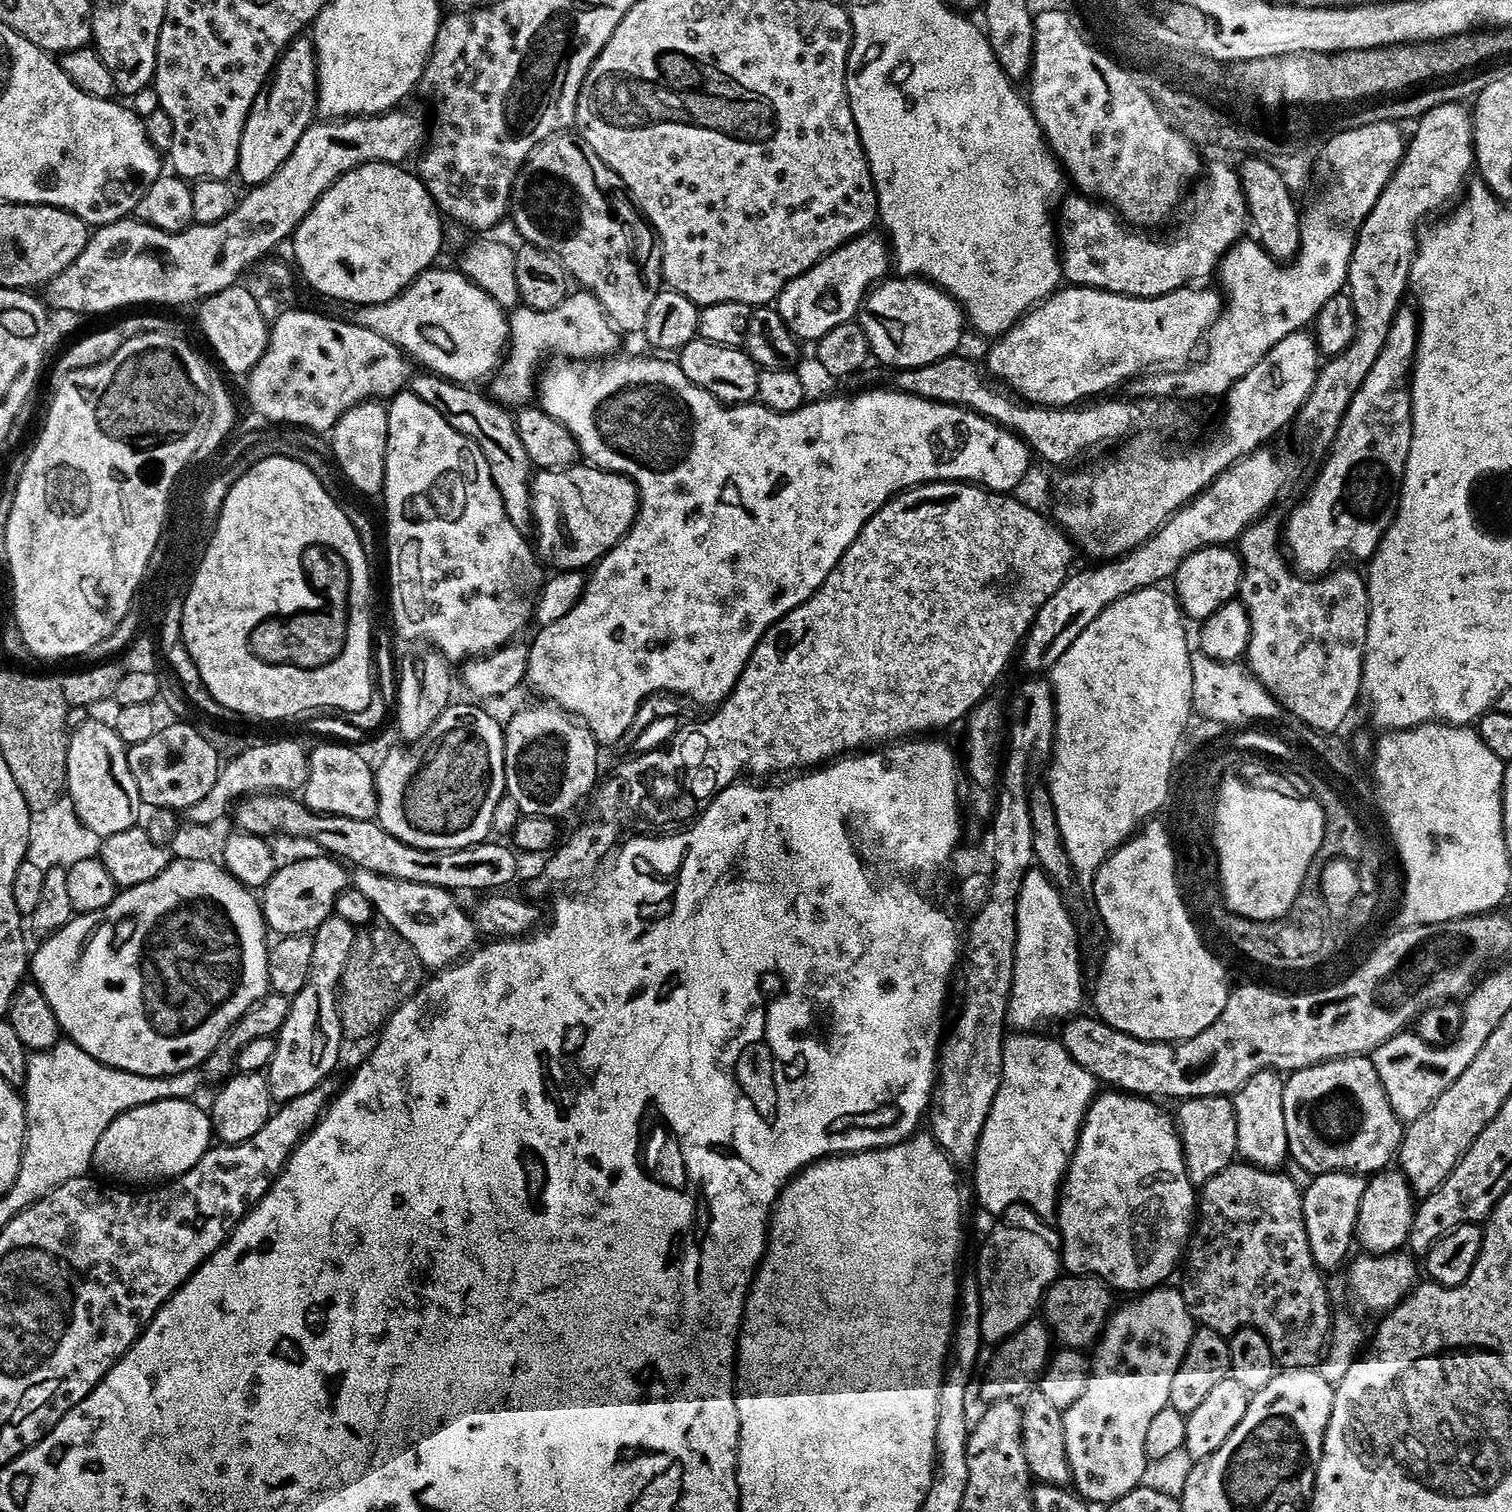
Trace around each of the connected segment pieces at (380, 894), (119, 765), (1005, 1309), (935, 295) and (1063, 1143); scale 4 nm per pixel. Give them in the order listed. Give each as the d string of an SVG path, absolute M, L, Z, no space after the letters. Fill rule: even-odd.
M362 871L355 873L354 888L371 902L375 915L408 944L413 957L428 968L436 968L432 970L452 967L477 947L478 933L472 917L451 892Z
M84 724L68 740L68 762L66 796L72 799L71 811L76 819L101 838L122 834L126 830L137 827L136 808L140 804L138 788L128 769L128 753L126 745L120 740L113 727L104 724Z
M1000 1228L988 1236L988 1241L980 1248L980 1318L982 1334L985 1341L992 1346L999 1345L1001 1340L1007 1340L1019 1332L1025 1324L1033 1319L1041 1307L1045 1292L1062 1276L1062 1257L1044 1236L1031 1232L1028 1228Z
M888 278L867 293L858 313L860 329L868 339L868 350L891 370L921 368L944 360L957 351L960 344L960 331L966 328L966 316L959 304L935 284L919 278Z
M1037 1034L1015 1035L1005 1039L1002 1080L972 1163L976 1200L990 1214L1002 1214L1014 1204L1024 1203L1038 1215L1053 1219L1058 1210L1059 1186L1071 1163L1071 1154L1075 1152L1084 1115L1098 1094L1098 1081L1064 1052L1059 1041Z

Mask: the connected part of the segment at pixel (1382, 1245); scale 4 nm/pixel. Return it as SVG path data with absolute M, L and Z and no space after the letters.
M1399 1170L1375 1173L1367 1181L1365 1194L1358 1208L1355 1239L1364 1247L1361 1249L1365 1253L1374 1256L1391 1256L1399 1253L1407 1245L1413 1215L1414 1194L1404 1178L1404 1173Z

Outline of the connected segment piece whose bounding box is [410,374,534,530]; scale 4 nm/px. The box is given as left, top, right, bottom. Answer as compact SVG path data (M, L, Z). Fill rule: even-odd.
M413 375L410 390L419 400L426 402L426 406L434 406L434 410L438 410L438 414L442 414L442 418L446 418L446 422L454 426L454 430L468 439L473 449L488 464L494 486L498 486L498 494L502 494L506 514L512 517L512 525L521 530L527 529L532 514L530 477L534 469L518 438L513 417L491 399L478 396L471 387L454 384L443 376Z

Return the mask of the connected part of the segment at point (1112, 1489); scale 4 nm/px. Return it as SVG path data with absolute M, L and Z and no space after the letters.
M1161 1286L1129 1300L1132 1301L1129 1304L1122 1305L1121 1308L1119 1305L1108 1317L1107 1323L1099 1335L1099 1339L1096 1340L1090 1352L1092 1353L1092 1360L1090 1356L1090 1371L1087 1373L1087 1380L1082 1396L1072 1406L1062 1412L1064 1434L1066 1436L1066 1458L1070 1462L1070 1470L1072 1471L1070 1484L1076 1495L1092 1506L1095 1506L1095 1504L1101 1504L1101 1506L1113 1504L1116 1500L1122 1499L1124 1495L1128 1495L1134 1489L1141 1487L1143 1475L1149 1463L1148 1455L1146 1454L1146 1434L1150 1430L1150 1422L1158 1415L1158 1410L1169 1407L1170 1382L1174 1380L1174 1374L1178 1370L1178 1366L1184 1361L1186 1350L1189 1349L1194 1331L1192 1315L1186 1306L1184 1294L1180 1291L1179 1287Z

